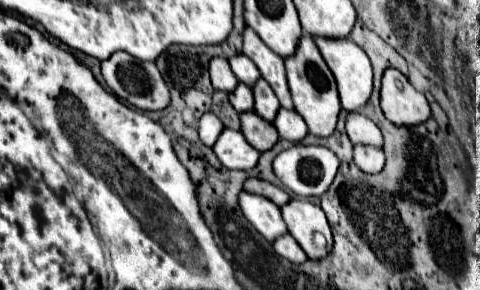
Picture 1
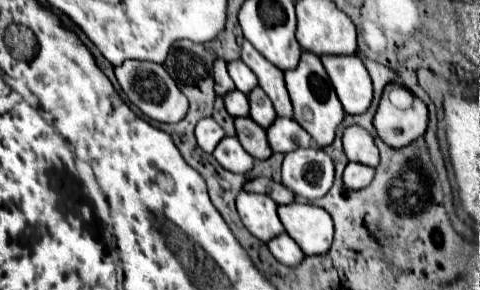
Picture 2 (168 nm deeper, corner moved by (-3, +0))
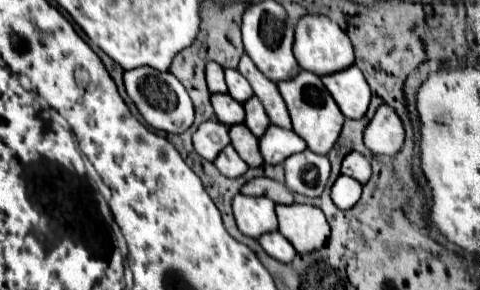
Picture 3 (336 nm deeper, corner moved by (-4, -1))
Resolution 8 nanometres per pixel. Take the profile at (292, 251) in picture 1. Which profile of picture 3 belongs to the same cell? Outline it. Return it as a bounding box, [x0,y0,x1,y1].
[258,231,296,263]

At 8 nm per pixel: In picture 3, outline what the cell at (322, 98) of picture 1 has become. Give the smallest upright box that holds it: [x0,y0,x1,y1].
[278,71,344,155]

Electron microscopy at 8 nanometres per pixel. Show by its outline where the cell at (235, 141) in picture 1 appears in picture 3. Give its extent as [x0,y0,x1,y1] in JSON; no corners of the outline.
[214,145,248,179]

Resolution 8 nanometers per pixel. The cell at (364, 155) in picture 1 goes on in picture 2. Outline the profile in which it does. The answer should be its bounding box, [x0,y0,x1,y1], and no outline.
[343,162,375,190]

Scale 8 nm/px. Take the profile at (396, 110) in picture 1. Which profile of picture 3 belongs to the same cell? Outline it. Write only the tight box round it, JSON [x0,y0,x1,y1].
[364,105,404,157]

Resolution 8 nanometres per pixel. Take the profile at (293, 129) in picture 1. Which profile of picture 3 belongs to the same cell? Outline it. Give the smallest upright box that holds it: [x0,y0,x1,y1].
[260,125,304,165]

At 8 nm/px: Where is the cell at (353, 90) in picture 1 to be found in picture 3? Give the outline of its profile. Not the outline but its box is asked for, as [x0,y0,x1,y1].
[322,65,370,119]

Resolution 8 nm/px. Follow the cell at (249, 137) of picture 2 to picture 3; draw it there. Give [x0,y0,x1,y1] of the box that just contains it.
[230,125,264,167]

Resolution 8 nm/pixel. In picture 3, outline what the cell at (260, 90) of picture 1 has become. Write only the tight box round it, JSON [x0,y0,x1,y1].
[244,97,270,137]

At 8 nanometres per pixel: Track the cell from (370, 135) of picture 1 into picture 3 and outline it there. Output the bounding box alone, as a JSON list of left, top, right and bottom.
[342,151,372,185]

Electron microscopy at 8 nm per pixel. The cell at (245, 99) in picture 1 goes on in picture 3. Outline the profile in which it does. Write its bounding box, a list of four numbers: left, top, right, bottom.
[210,93,244,125]

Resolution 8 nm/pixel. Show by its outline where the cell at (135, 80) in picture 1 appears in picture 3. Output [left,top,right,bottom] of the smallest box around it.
[124,67,194,133]

